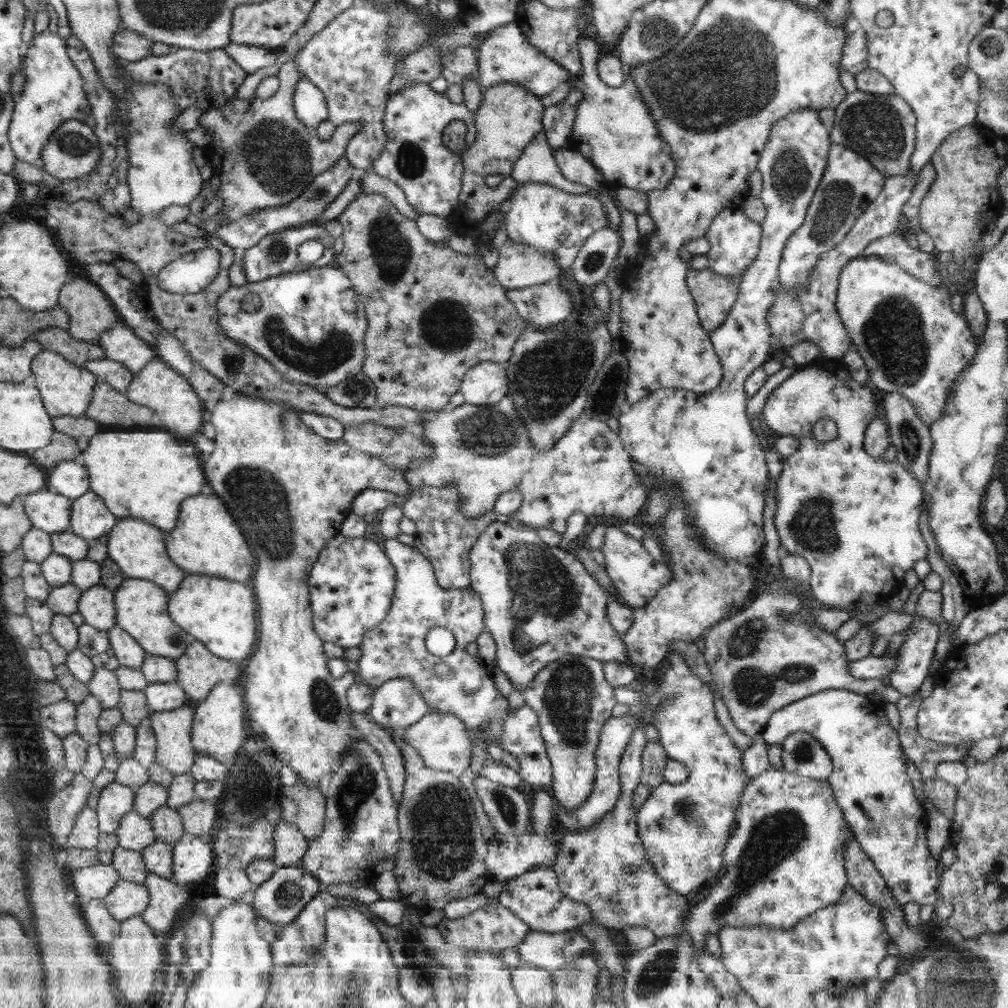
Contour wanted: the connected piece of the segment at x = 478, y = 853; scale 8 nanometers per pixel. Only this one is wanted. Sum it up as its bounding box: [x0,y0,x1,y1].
[394,738,494,915]

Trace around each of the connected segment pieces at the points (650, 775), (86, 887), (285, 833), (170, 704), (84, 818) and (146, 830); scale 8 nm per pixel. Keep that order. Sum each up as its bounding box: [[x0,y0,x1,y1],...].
[[640,741,669,787],[71,863,120,900],[273,819,309,867],[143,682,188,712],[66,807,100,849],[115,811,156,852]]

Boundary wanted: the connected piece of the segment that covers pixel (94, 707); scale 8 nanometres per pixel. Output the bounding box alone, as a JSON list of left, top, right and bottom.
[75,693,102,745]

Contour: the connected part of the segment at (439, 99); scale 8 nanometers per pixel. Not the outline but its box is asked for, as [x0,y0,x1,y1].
[372,82,477,219]

